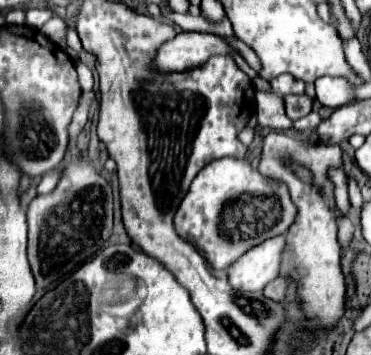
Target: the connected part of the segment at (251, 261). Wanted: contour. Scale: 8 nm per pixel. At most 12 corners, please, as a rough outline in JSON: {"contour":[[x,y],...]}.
{"contour":[[284,237],[228,267],[236,291],[262,291],[278,277]]}

